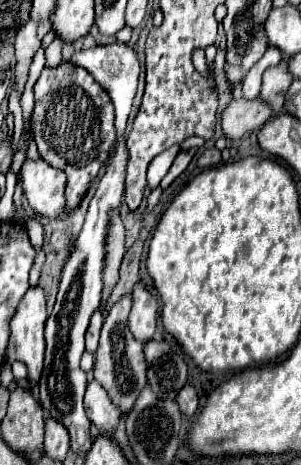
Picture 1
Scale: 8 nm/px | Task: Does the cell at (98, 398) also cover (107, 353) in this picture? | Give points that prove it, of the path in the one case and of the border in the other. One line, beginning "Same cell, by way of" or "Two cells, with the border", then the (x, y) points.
Two cells, with the border (94, 379), (98, 380), (99, 384), (106, 390), (115, 408), (118, 408), (122, 415)

